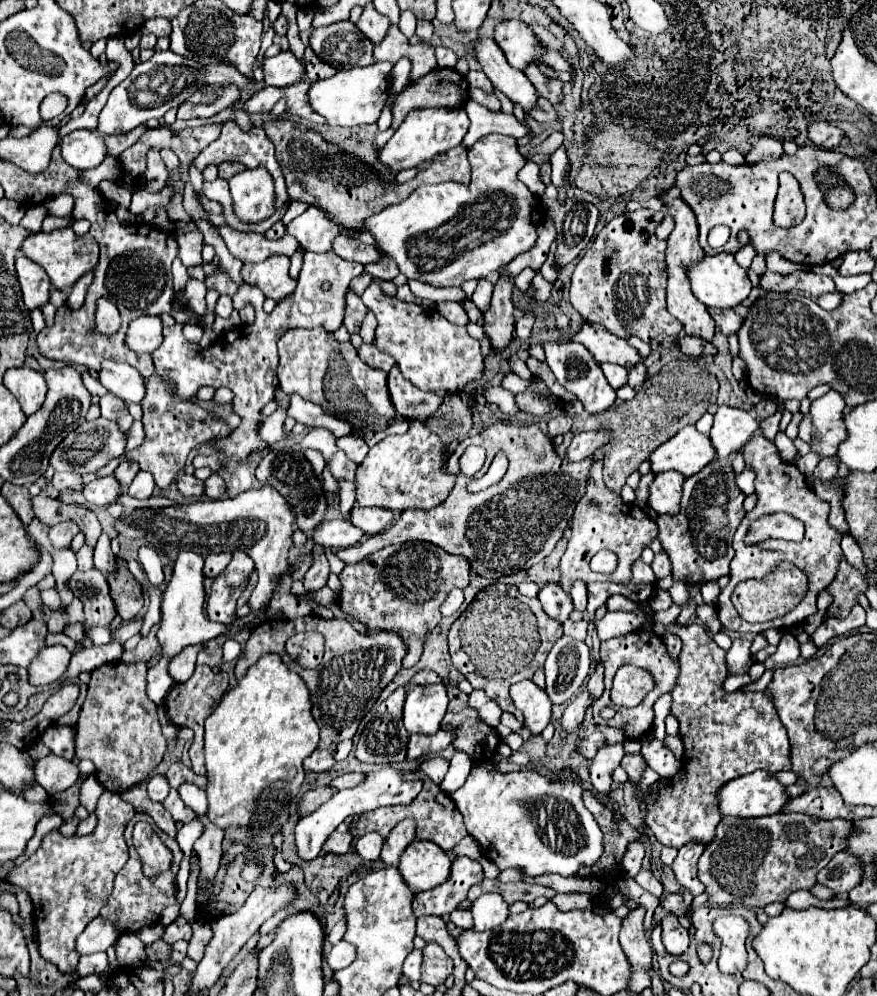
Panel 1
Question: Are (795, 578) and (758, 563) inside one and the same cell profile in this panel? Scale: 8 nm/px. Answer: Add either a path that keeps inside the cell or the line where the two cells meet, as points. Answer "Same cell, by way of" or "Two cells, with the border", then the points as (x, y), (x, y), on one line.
Two cells, with the border (792, 564), (787, 562), (780, 564), (778, 570), (768, 578), (747, 579), (747, 581), (739, 583), (731, 595), (732, 604), (739, 614)

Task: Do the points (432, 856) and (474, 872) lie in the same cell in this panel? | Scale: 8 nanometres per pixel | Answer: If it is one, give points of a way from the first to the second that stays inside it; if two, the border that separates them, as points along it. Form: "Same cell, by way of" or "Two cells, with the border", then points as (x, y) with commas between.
Two cells, with the border (415, 893), (434, 889), (441, 885), (441, 883), (444, 883), (450, 875), (452, 857)

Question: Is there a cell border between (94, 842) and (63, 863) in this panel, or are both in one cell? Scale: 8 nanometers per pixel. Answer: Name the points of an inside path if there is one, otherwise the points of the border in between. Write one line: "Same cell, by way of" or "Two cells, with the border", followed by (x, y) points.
Same cell, by way of (78, 850)

